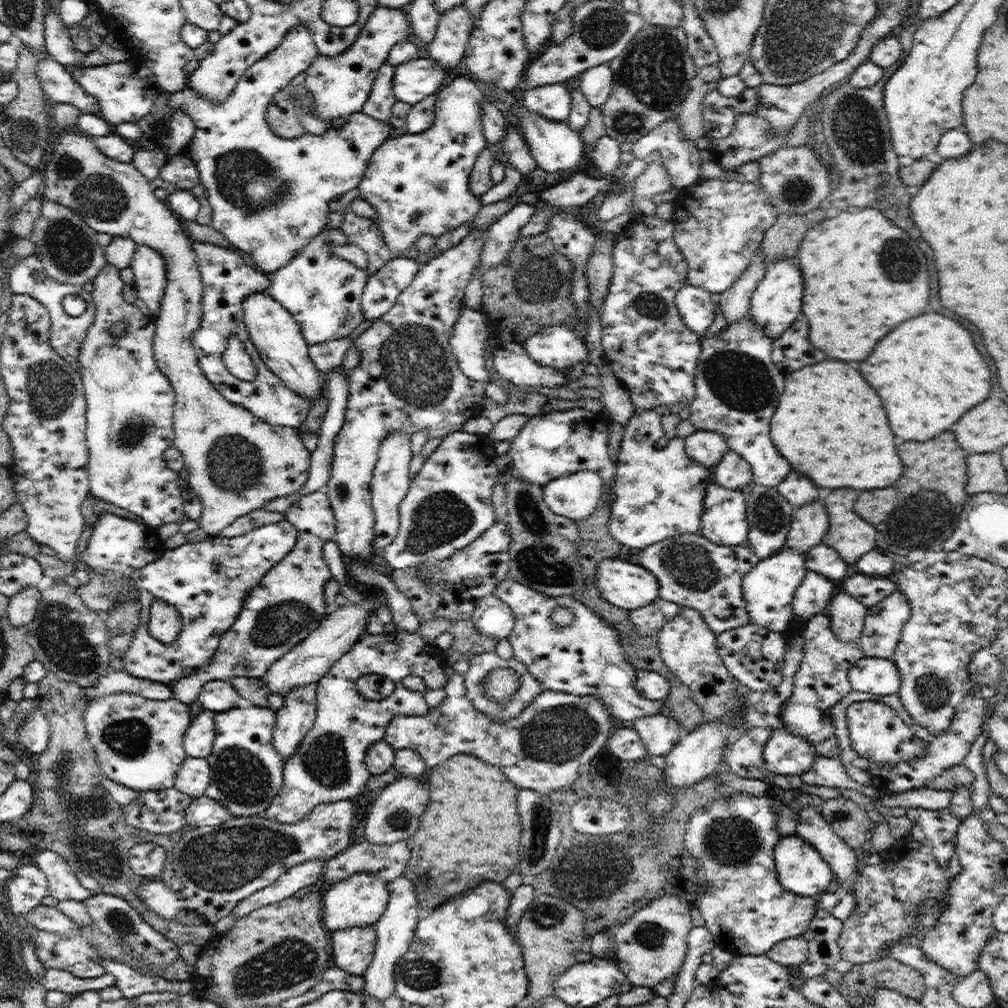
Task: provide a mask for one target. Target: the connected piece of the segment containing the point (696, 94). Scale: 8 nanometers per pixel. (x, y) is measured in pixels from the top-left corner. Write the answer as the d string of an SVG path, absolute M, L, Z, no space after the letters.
M720 79L709 83L703 83L701 90L690 90L687 93L684 102L675 115L678 117L680 125L682 125L682 133L684 133L686 139L695 141L706 135L700 106L702 106L703 95L708 94L710 90L716 89L718 82L720 82Z

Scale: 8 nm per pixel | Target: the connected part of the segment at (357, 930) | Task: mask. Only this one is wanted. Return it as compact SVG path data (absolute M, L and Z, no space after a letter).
M373 924L331 931L329 950L332 964L347 974L363 976L373 960L376 941Z

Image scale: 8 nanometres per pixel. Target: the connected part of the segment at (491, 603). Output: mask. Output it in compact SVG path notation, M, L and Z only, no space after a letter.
M496 595L482 597L476 603L470 620L481 635L497 640L507 638L515 625L512 609Z

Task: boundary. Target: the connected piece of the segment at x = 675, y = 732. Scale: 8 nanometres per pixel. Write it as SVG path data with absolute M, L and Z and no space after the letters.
M661 712L636 719L634 730L646 745L648 756L666 756L682 737L676 719L667 718Z

